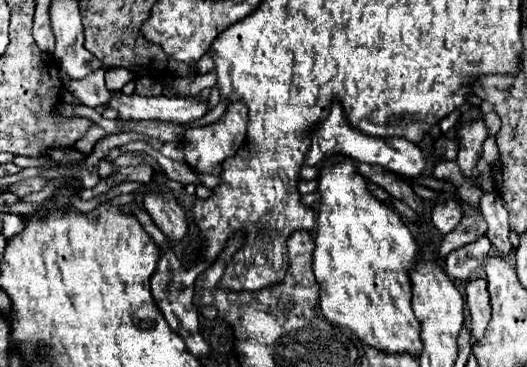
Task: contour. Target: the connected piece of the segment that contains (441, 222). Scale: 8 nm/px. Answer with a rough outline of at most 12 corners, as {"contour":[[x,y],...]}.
{"contour":[[448,199],[432,211],[432,223],[450,233],[462,219],[458,199]]}

